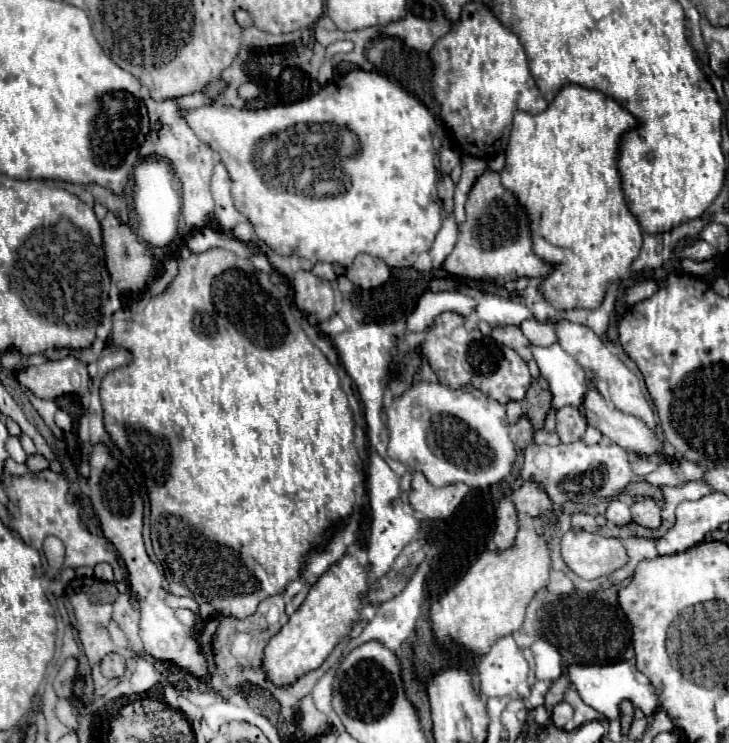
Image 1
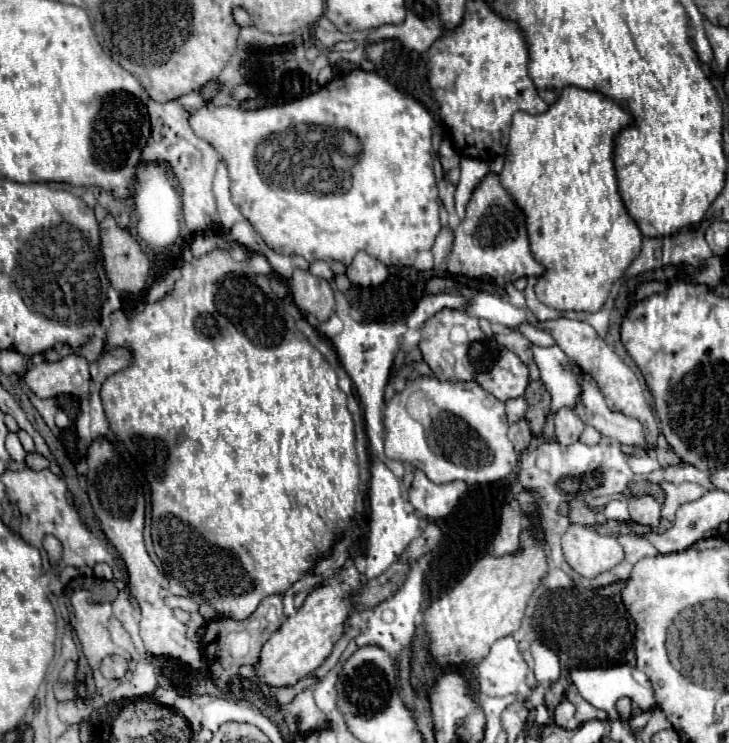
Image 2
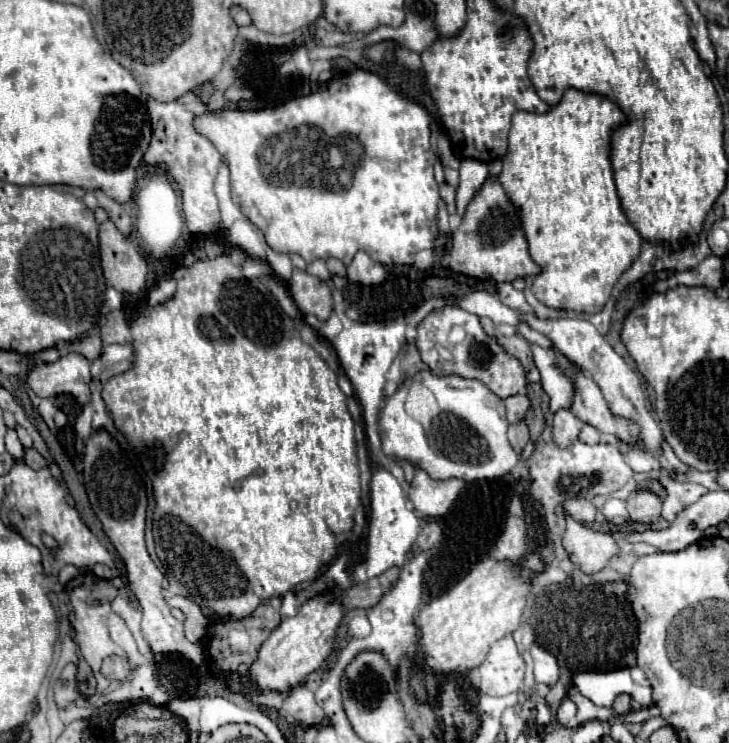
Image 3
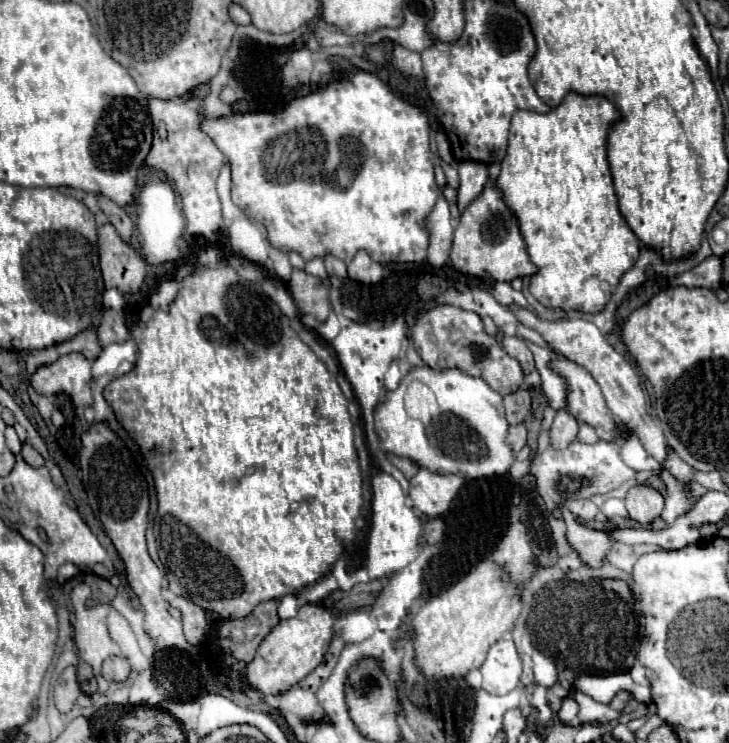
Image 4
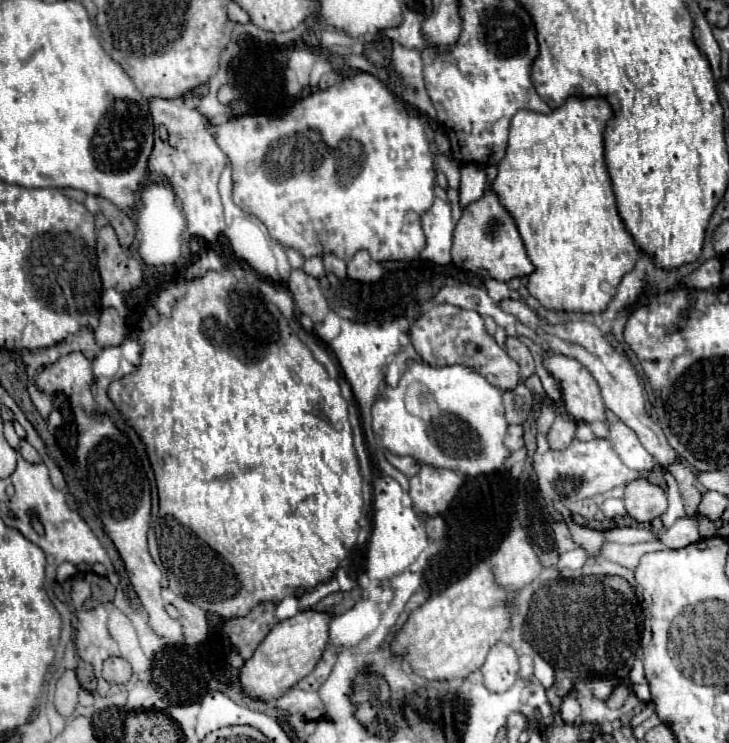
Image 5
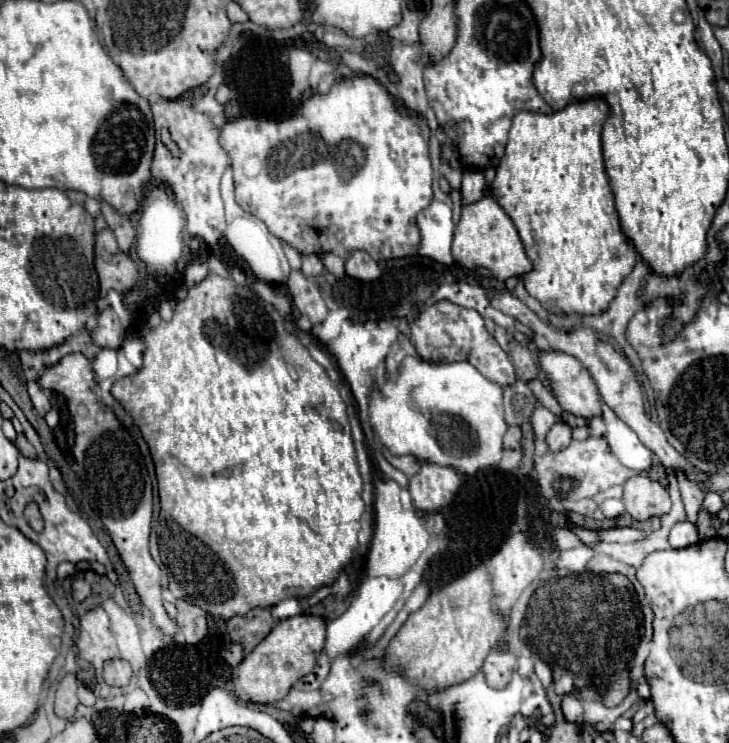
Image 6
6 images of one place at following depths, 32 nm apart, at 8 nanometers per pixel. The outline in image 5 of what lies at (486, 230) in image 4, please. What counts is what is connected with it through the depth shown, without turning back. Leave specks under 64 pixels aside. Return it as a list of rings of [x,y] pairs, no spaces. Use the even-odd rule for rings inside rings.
[[[486,190],[484,196],[464,208],[464,216],[456,224],[454,244],[452,244],[452,260],[458,268],[478,272],[484,268],[492,278],[500,282],[508,282],[516,276],[528,276],[534,270],[530,262],[524,242],[518,234],[518,228],[508,214],[508,210],[500,204],[498,196],[492,190]]]

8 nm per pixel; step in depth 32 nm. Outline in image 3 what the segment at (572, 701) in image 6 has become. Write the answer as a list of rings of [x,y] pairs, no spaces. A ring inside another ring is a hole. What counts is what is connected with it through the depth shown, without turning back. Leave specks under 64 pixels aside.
[[[568,697],[564,698],[560,707],[557,710],[557,721],[566,726],[568,722],[573,719],[577,712],[577,707]]]

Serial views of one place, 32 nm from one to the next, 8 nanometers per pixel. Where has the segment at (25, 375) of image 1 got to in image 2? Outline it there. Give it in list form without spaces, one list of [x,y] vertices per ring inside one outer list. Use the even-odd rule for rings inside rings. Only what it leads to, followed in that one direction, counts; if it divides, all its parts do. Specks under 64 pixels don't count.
[[[68,354],[58,362],[42,362],[28,368],[24,382],[38,398],[55,398],[64,392],[84,398],[90,386],[88,362],[78,354]]]

